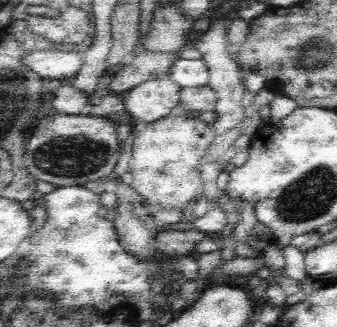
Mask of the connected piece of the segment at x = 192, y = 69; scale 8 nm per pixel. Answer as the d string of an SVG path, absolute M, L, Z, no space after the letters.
M180 58L174 62L173 66L169 73L160 74L157 79L170 77L182 88L199 88L209 85L210 70L203 59Z

